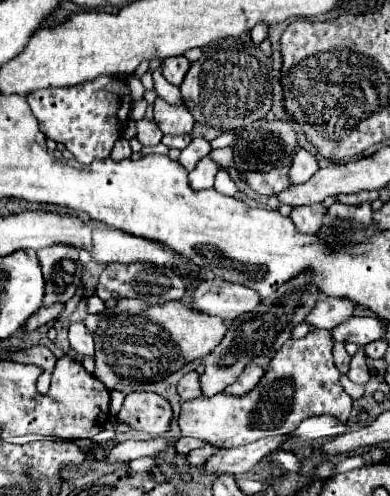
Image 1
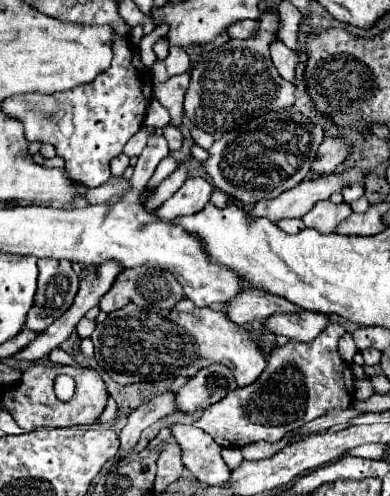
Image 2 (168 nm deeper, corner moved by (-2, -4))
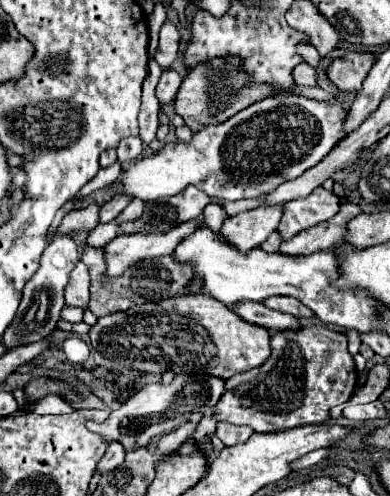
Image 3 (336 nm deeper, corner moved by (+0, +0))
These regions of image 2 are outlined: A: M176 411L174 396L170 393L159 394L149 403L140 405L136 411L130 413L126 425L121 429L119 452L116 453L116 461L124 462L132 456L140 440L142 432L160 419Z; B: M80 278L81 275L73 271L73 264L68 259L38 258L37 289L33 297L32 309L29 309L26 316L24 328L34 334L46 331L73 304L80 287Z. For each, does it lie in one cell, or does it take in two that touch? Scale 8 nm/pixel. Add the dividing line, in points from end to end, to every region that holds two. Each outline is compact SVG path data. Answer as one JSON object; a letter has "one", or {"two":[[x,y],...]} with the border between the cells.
{"A":"one","B":"one"}

